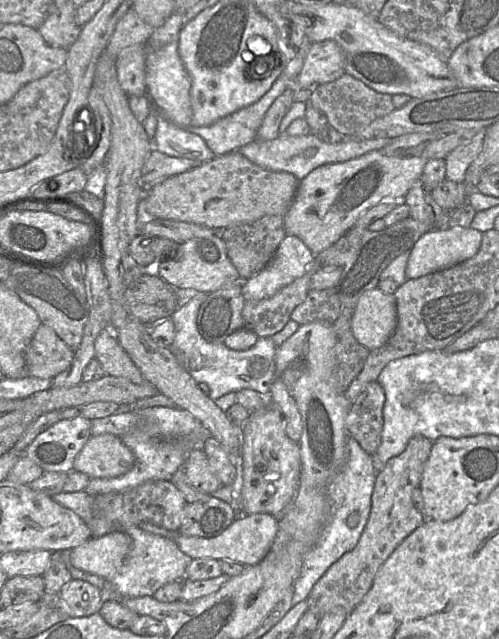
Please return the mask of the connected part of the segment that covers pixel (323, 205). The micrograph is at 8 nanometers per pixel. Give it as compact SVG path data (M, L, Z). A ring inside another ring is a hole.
M410 133L392 138L386 146L365 153L344 162L325 164L312 170L299 180L299 185L292 203L283 216L287 235L301 239L317 255L335 243L344 233L351 229L358 218L369 208L385 200L404 202L404 197L415 181L421 178L424 167L429 161L424 156L425 148L443 135L435 133Z

